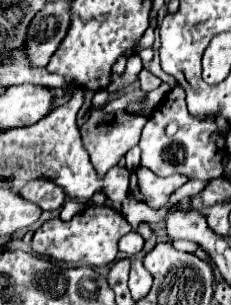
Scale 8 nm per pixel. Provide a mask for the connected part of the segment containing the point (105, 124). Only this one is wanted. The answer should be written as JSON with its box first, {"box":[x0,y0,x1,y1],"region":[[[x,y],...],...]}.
{"box":[82,108,146,176],"region":[[[100,108],[90,112],[88,122],[82,126],[82,142],[84,148],[90,152],[90,162],[98,176],[104,176],[112,166],[116,166],[124,154],[134,148],[140,140],[140,132],[146,124],[146,116],[142,114],[128,114],[128,112],[104,113]]]}

